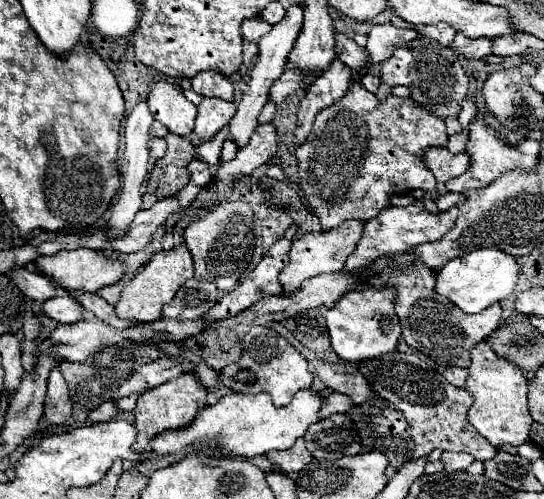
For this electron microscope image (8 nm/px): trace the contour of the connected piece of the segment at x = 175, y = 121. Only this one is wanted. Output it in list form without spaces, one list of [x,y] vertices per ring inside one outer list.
[[[167,81],[151,83],[147,101],[153,117],[161,121],[171,133],[181,137],[189,137],[193,133],[197,107],[183,97],[177,85]]]

